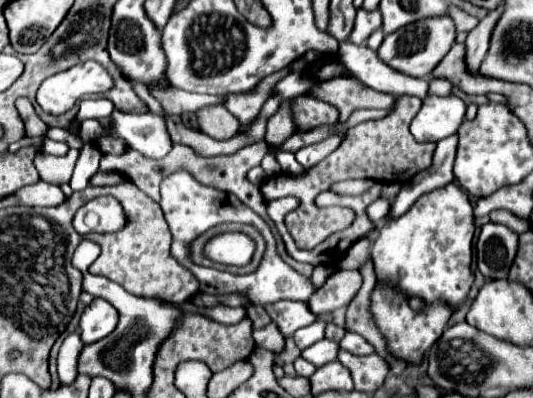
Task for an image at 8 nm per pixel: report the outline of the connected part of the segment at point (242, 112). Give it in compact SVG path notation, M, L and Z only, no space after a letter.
M284 67L284 69L280 69L280 73L274 73L274 75L266 77L266 79L262 79L260 85L258 85L258 91L254 91L254 93L228 95L224 107L226 107L232 115L236 115L236 119L240 121L242 127L250 125L250 123L256 119L256 115L260 113L264 101L268 99L268 93L274 89L274 85L276 85L280 79L284 79L284 77L288 75L288 71L290 71L290 69Z

